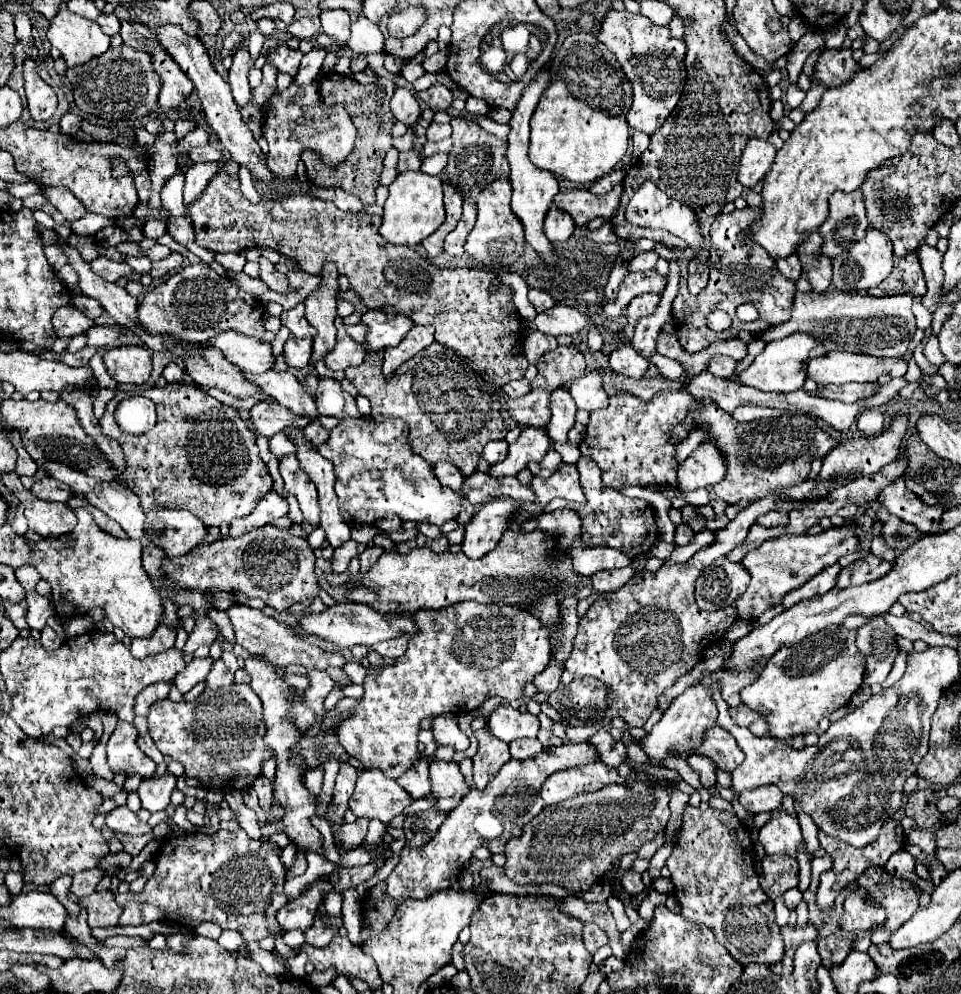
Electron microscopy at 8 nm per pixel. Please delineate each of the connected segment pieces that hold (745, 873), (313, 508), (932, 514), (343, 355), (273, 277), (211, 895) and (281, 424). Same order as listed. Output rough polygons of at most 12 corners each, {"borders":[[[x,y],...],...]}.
{"borders":[[[686,805],[682,917],[740,965],[784,957],[736,811]],[[296,455],[278,459],[284,487],[304,519],[318,525],[320,507],[312,479]],[[902,479],[876,495],[890,515],[938,533],[944,511],[928,507]],[[340,329],[326,367],[344,371],[360,365],[366,349]],[[260,259],[260,279],[278,293],[288,293],[288,277]],[[238,831],[166,839],[120,925],[214,921],[284,935],[280,847]],[[278,403],[252,407],[252,423],[262,435],[286,427],[302,431],[312,419]]]}

